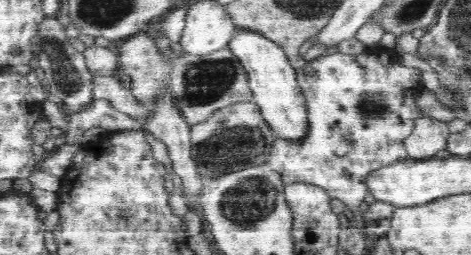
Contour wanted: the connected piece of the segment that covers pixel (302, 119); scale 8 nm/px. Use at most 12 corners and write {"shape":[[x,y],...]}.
{"shape":[[253,30],[228,48],[279,140],[309,134],[306,100],[285,52]]}

